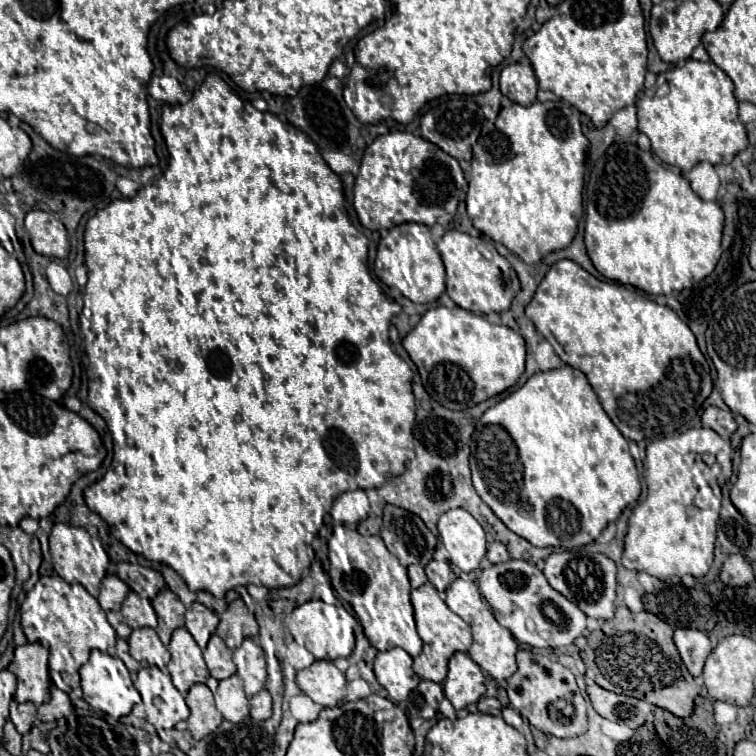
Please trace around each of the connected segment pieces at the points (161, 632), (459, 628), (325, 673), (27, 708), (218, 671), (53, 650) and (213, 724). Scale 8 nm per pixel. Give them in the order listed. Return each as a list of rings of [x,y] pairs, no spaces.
[[[162,589],[154,599],[152,599],[152,607],[156,611],[158,617],[158,626],[156,633],[162,643],[168,646],[172,631],[178,627],[184,627],[184,605],[182,601],[170,591],[170,589]]]
[[[424,583],[418,589],[412,589],[412,605],[414,605],[414,619],[416,619],[418,635],[424,641],[422,653],[414,659],[414,671],[420,679],[442,683],[448,673],[450,657],[456,651],[468,651],[472,645],[470,625],[448,609],[448,605],[440,599],[438,591],[430,583]]]
[[[314,661],[296,673],[296,683],[322,707],[336,707],[346,697],[346,677],[332,661]]]
[[[16,701],[10,703],[10,721],[16,725],[18,733],[22,733],[22,735],[26,735],[30,731],[34,713],[36,713],[36,707],[32,703],[16,703]]]
[[[218,635],[210,637],[208,647],[204,651],[204,659],[206,659],[210,675],[218,681],[228,679],[236,673],[236,665],[232,663],[232,651],[226,647],[226,643]]]
[[[58,575],[40,577],[32,591],[28,591],[26,601],[20,607],[22,629],[30,643],[42,643],[48,647],[49,674],[53,684],[66,692],[82,692],[79,669],[88,661],[92,649],[108,653],[116,647],[116,631],[100,609],[98,601],[80,585],[70,585]]]
[[[198,683],[190,689],[190,693],[186,697],[186,705],[190,707],[188,729],[194,739],[202,739],[208,733],[216,731],[224,719],[222,713],[214,705],[212,691],[202,683]]]

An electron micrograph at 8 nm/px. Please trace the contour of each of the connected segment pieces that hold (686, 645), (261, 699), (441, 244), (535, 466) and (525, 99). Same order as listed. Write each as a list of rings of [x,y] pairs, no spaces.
[[[676,629],[674,643],[676,643],[678,653],[680,653],[684,665],[688,667],[690,675],[700,677],[704,661],[708,657],[708,653],[712,651],[712,645],[710,645],[710,639],[706,637],[706,633],[696,631],[696,629]]]
[[[262,689],[258,695],[250,697],[250,717],[256,721],[264,721],[272,715],[272,697],[266,689]]]
[[[452,229],[446,231],[446,235],[438,241],[438,251],[446,267],[446,293],[456,305],[466,311],[502,313],[510,307],[514,295],[520,291],[520,283],[514,269],[490,243],[482,243],[480,239],[474,239],[468,233]]]
[[[568,365],[534,373],[526,385],[492,405],[480,417],[472,433],[470,469],[480,499],[510,531],[534,547],[562,547],[568,551],[590,545],[608,523],[620,517],[624,507],[640,497],[640,475],[628,441],[602,409],[586,375]]]
[[[528,63],[506,65],[500,73],[500,91],[518,105],[532,105],[536,101],[538,91],[532,65]]]

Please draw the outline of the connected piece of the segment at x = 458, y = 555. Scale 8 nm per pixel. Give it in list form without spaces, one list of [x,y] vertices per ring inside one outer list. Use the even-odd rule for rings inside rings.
[[[450,509],[438,519],[440,539],[450,553],[450,561],[462,571],[478,569],[486,555],[486,533],[464,509]]]

